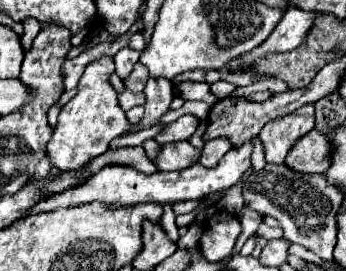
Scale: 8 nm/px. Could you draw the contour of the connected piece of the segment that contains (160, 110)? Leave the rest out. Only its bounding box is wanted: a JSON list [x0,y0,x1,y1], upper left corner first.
[132,78,174,132]

